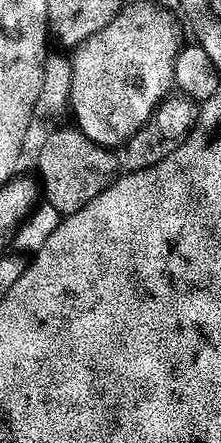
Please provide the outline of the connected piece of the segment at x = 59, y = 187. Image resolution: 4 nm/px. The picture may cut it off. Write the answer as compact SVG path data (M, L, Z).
M76 127L57 129L47 134L37 149L37 173L43 201L64 215L87 207L114 181L119 173L119 157L112 148L87 139Z

